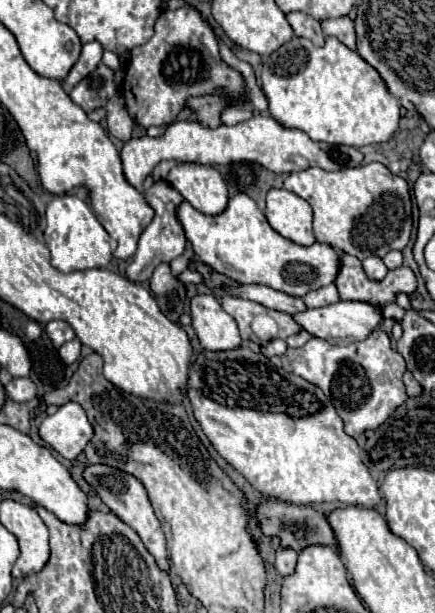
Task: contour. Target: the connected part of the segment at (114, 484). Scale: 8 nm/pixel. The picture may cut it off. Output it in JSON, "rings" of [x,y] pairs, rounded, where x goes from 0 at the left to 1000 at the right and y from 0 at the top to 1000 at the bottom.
{"rings":[[[205,757],[195,767],[191,767],[191,780],[195,786],[223,803],[223,809],[255,829],[260,838],[269,838],[287,855],[297,855],[329,881],[329,887],[338,891],[338,897],[356,907],[361,920],[375,927],[375,930],[389,930],[389,920],[384,920],[384,891],[379,891],[379,874],[375,874],[375,865],[370,865],[370,855],[352,835],[352,825],[347,825],[347,816],[338,809],[338,799],[333,793],[301,773],[274,767],[274,763],[260,763],[260,760],[246,760],[246,757]]]}

